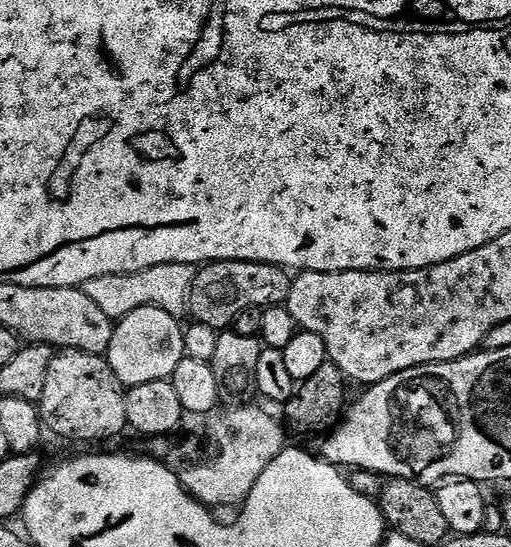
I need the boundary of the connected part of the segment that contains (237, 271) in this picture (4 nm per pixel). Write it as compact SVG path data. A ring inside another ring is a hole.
M246 260L210 261L194 275L187 310L196 323L211 326L218 332L226 331L243 312L286 305L292 281L292 275L275 264L251 263Z

